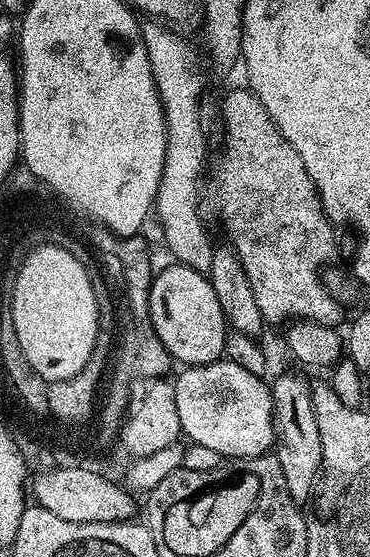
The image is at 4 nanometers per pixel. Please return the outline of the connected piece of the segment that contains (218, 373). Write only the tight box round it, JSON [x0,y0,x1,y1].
[174,359,276,459]

